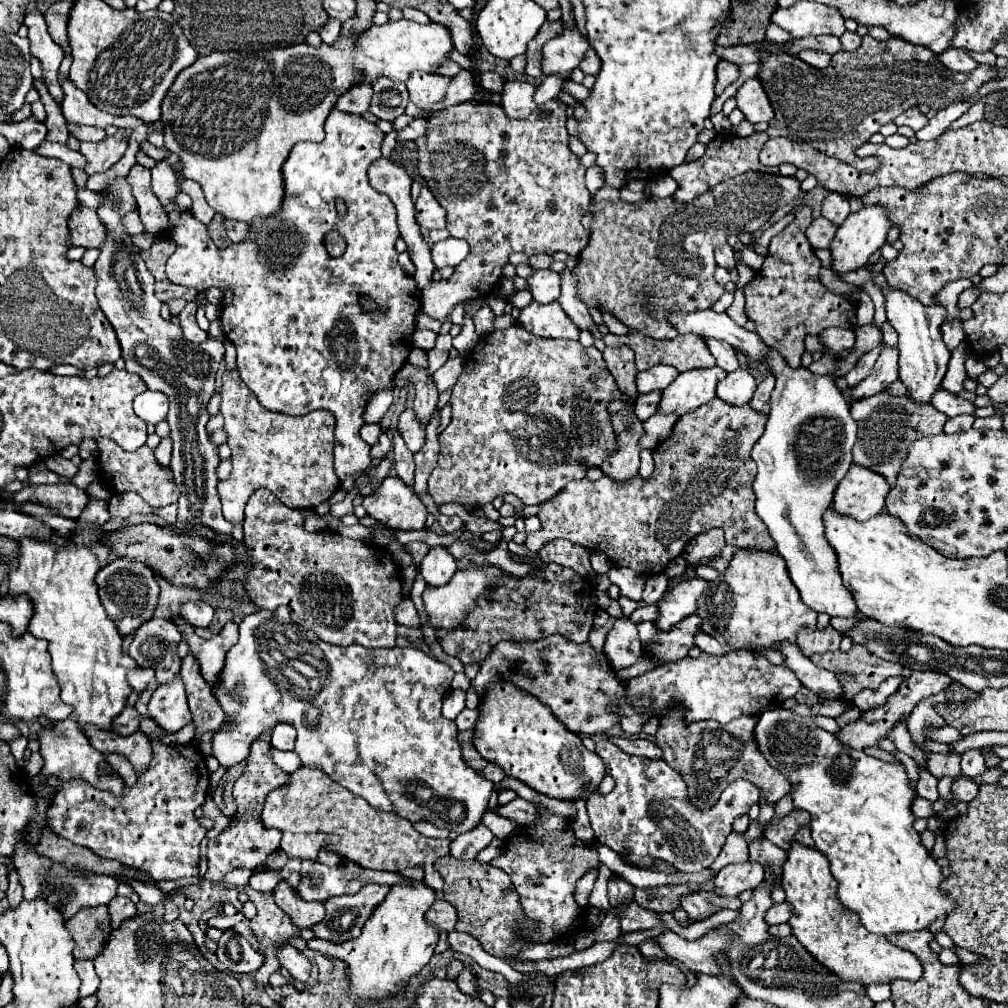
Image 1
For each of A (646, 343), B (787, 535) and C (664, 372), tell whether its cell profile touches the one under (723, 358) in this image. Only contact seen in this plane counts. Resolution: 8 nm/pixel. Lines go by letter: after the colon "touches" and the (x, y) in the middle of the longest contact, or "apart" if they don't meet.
A: touches (709, 351)
B: touches (720, 340)
C: apart

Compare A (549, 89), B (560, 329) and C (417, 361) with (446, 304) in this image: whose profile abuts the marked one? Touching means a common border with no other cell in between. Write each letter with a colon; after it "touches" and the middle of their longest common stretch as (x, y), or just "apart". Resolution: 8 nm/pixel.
A: touches (546, 101)
B: apart
C: apart

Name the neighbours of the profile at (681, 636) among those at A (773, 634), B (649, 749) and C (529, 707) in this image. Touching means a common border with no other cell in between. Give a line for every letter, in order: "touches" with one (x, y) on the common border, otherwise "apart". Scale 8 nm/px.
A: touches (700, 621)
B: apart
C: apart

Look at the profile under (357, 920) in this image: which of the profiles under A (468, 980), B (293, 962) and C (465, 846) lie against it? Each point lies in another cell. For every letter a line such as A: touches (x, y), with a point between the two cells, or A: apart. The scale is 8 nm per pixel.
A: apart
B: apart
C: apart

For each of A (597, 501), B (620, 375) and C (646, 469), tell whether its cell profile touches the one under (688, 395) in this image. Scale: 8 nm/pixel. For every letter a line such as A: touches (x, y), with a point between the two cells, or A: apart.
A: touches (697, 408)
B: apart
C: apart

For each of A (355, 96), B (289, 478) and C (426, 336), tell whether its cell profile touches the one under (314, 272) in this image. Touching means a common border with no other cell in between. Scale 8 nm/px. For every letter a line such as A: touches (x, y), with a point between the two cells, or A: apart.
A: touches (348, 112)
B: touches (295, 416)
C: touches (411, 339)

